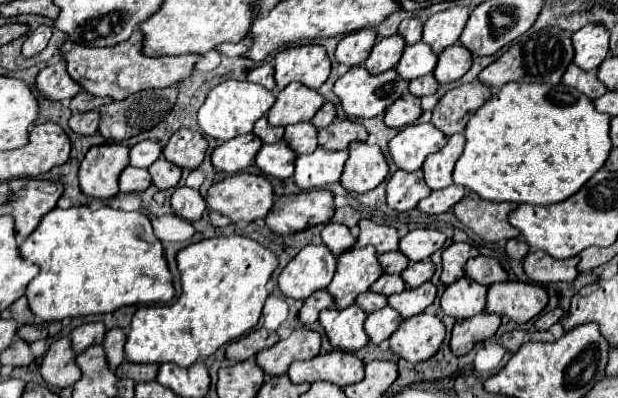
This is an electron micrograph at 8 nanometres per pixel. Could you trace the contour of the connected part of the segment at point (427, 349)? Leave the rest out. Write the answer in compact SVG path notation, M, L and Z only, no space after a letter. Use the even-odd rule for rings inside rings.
M422 312L400 324L400 330L390 336L390 348L408 362L422 362L438 352L444 338L446 326L442 320L430 312Z

